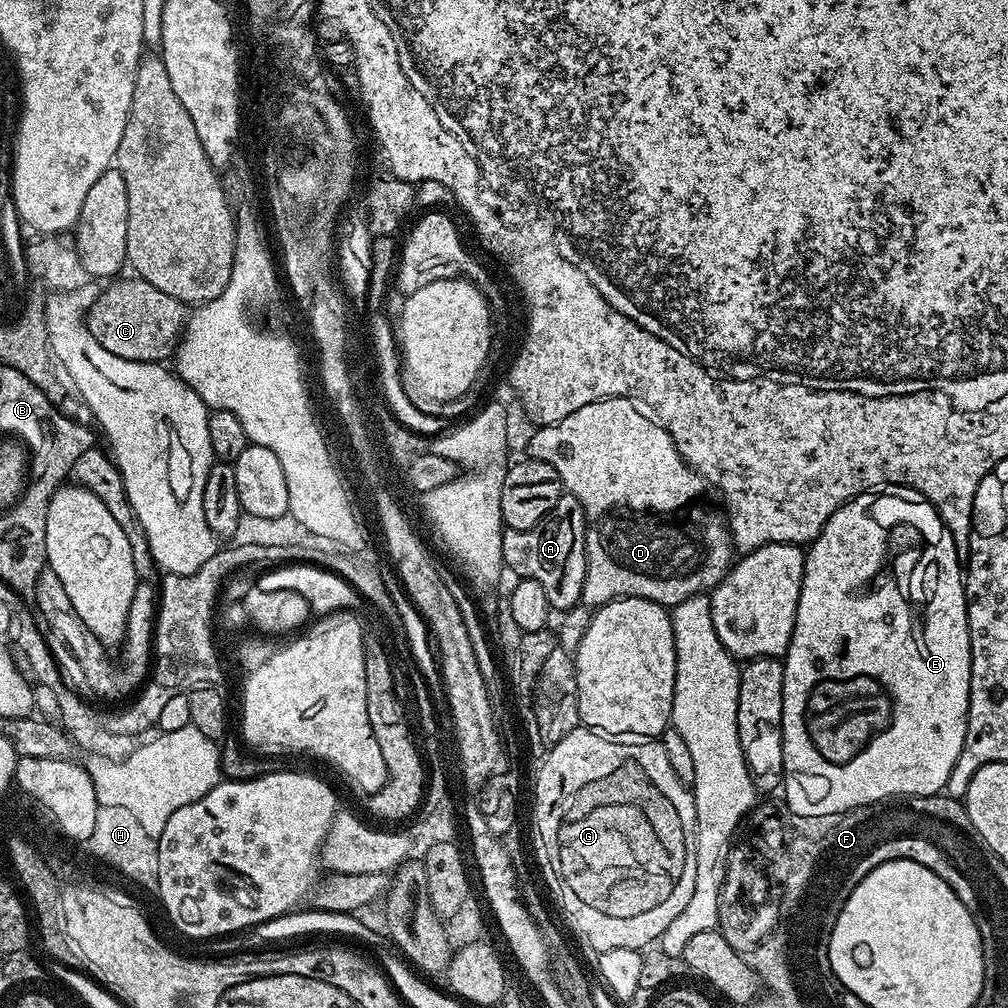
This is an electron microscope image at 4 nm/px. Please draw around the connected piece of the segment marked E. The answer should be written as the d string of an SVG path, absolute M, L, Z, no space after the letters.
M848 501L842 505L838 510L834 510L834 514L830 514L830 518L826 522L826 526L820 531L820 535L812 541L810 547L807 549L804 558L804 573L802 574L802 586L798 594L798 610L794 618L794 630L790 638L790 646L787 652L784 653L782 659L784 662L784 681L782 682L782 754L784 755L784 782L782 785L782 793L784 792L783 803L794 814L799 816L810 816L815 813L831 812L835 814L838 811L850 810L851 807L856 806L876 806L879 800L888 800L891 796L907 796L913 798L915 796L934 796L944 792L946 782L950 778L950 770L954 770L954 762L958 762L958 754L962 754L962 746L966 742L966 726L968 725L968 707L970 706L970 678L972 677L972 643L970 642L970 630L968 629L968 599L964 593L964 577L965 573L962 571L962 556L956 551L956 543L954 538L944 540L942 544L936 546L934 554L936 554L936 562L894 562L898 558L890 560L890 576L886 578L874 578L872 580L872 568L880 562L878 556L882 556L884 550L884 540L886 540L886 528L890 528L890 522L896 518L900 518L900 508L896 506L896 512L884 512L884 514L876 514L862 508L860 502Z

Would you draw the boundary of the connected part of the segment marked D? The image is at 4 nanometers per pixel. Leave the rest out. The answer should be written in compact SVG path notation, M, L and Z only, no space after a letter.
M626 398L595 400L586 406L582 406L582 410L574 410L574 414L566 414L566 418L562 418L562 422L541 424L535 430L537 432L528 440L527 455L533 460L544 460L550 466L554 466L554 470L558 470L558 478L564 483L565 493L578 498L578 502L584 511L586 582L582 586L582 594L580 595L580 604L583 607L595 610L601 608L603 604L608 604L611 600L621 600L622 598L646 598L650 602L671 606L691 596L707 593L722 583L724 575L734 563L734 545L725 517L719 511L716 513L708 505L707 498L704 497L707 492L710 492L710 485L704 477L698 475L685 462L680 451L676 449L676 443L672 441L671 434L664 429L663 424L653 419L647 411L641 410L636 401Z

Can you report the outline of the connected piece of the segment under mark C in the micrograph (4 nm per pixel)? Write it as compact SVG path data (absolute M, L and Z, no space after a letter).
M139 278L120 279L113 279L109 283L113 284L93 299L86 319L90 333L106 350L110 350L110 354L118 354L118 358L151 364L167 361L167 356L169 359L175 353L184 334L189 309L178 298L162 294L158 286L150 286L150 282Z

